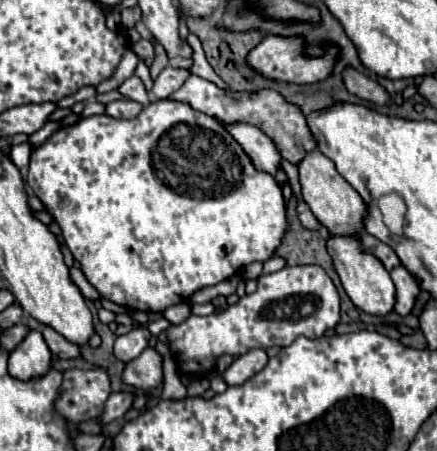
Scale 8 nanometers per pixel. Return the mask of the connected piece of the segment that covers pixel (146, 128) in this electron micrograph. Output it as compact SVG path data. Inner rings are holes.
M157 100L145 106L143 112L131 120L115 120L103 114L103 116L85 118L73 126L59 128L45 144L41 144L39 148L31 152L27 184L43 202L45 210L59 224L67 248L71 250L73 258L81 264L81 270L85 278L91 282L91 286L95 286L97 292L105 300L111 300L119 306L125 306L129 310L141 310L141 312L163 312L165 308L179 304L179 300L189 300L197 290L205 286L215 286L235 276L241 268L249 266L255 260L259 262L269 260L273 252L281 246L287 226L289 226L285 200L283 200L277 180L267 172L255 170L249 156L243 152L243 148L235 142L235 138L227 132L227 128L219 120L203 112L197 112L189 104L183 104L177 100Z

